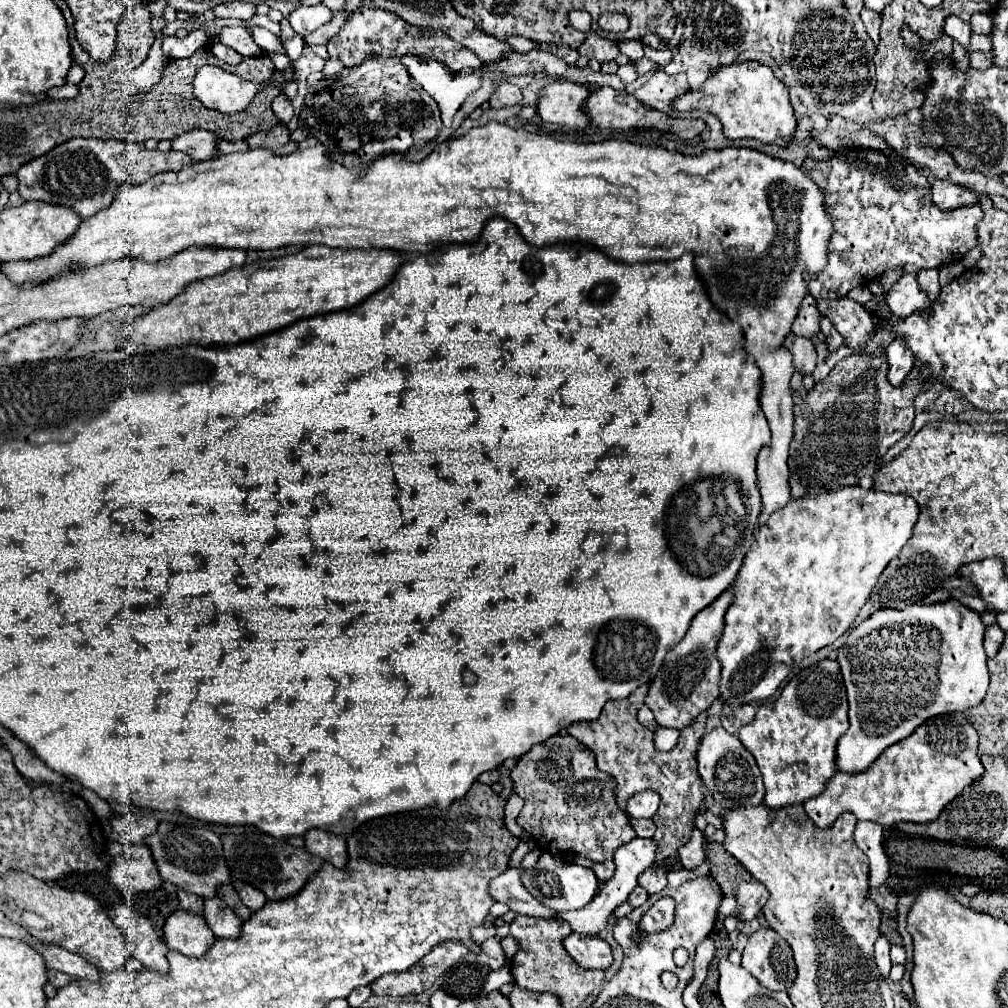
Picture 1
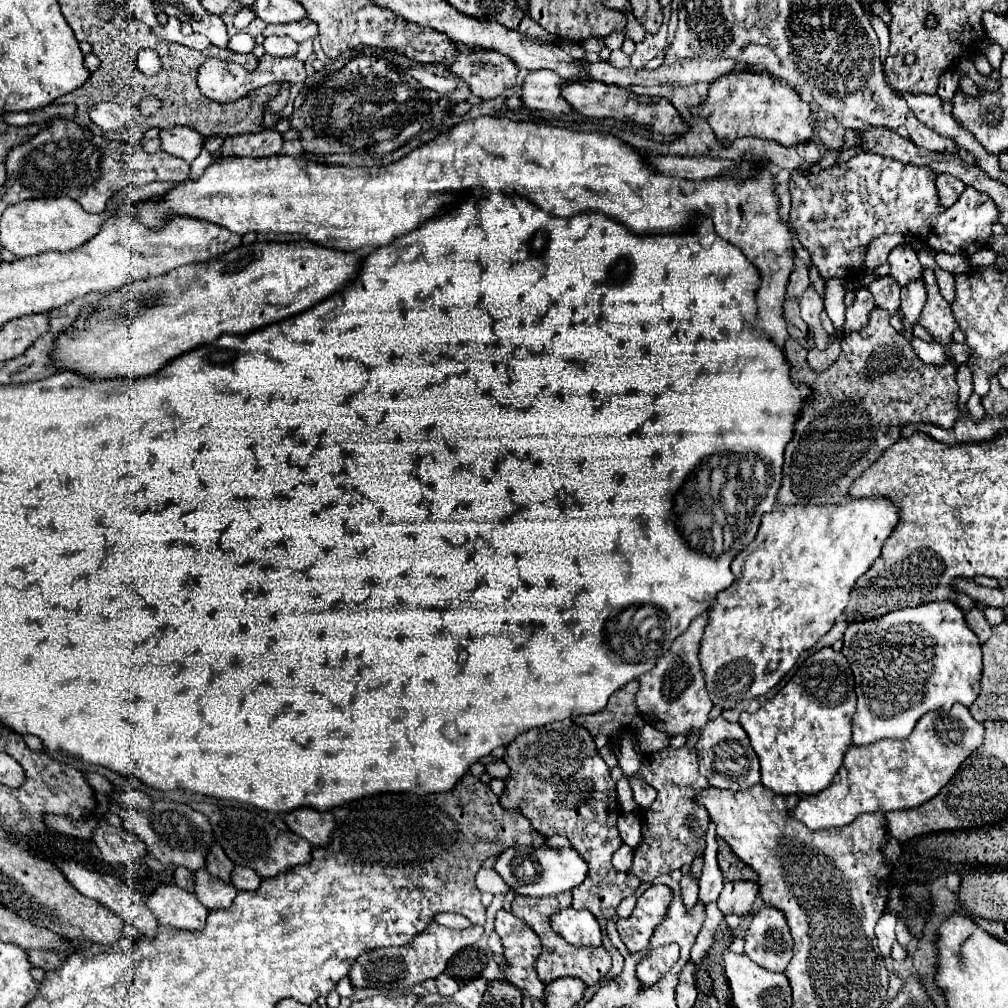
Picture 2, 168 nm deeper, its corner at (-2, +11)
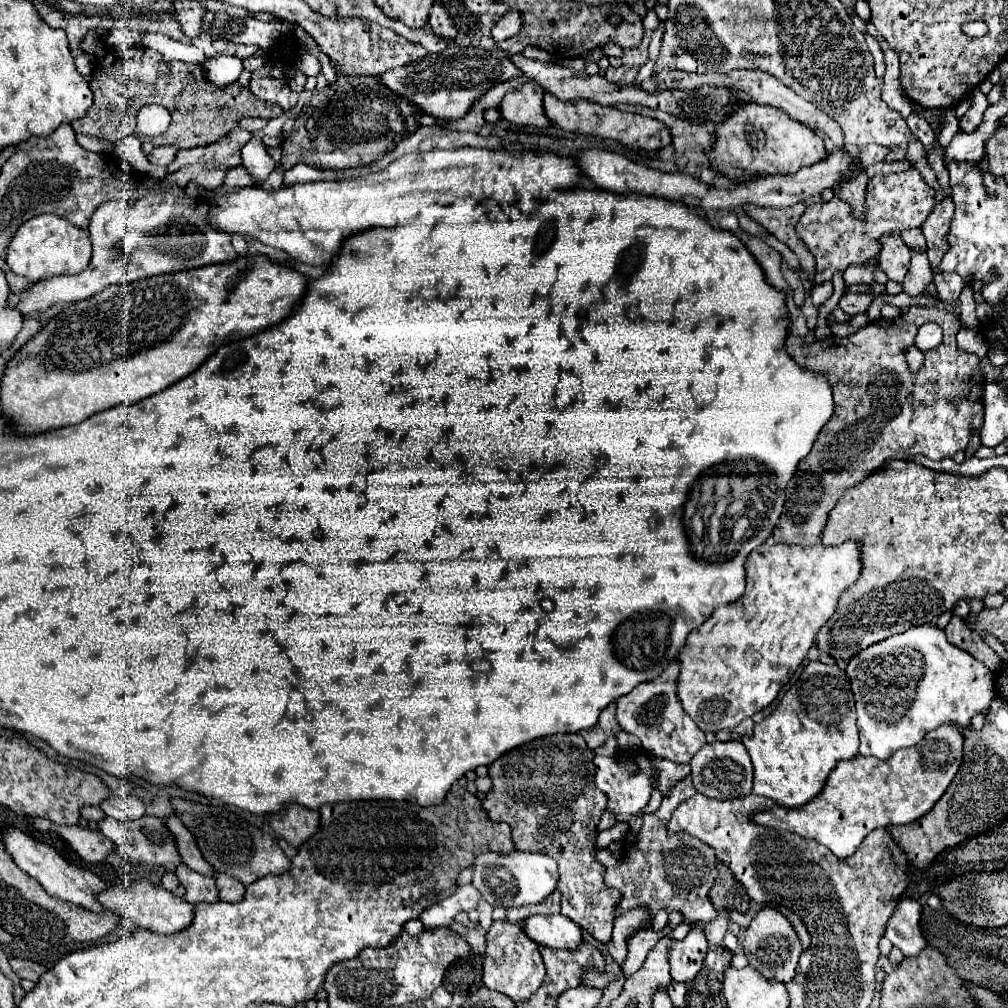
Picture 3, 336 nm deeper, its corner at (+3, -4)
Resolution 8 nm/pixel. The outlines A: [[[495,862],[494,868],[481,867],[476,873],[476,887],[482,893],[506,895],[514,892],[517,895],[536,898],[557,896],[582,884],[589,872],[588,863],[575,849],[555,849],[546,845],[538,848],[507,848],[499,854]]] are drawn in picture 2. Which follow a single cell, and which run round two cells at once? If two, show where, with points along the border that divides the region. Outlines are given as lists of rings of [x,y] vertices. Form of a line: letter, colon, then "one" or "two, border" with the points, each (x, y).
A: two, border (493, 868), (504, 880), (513, 891)

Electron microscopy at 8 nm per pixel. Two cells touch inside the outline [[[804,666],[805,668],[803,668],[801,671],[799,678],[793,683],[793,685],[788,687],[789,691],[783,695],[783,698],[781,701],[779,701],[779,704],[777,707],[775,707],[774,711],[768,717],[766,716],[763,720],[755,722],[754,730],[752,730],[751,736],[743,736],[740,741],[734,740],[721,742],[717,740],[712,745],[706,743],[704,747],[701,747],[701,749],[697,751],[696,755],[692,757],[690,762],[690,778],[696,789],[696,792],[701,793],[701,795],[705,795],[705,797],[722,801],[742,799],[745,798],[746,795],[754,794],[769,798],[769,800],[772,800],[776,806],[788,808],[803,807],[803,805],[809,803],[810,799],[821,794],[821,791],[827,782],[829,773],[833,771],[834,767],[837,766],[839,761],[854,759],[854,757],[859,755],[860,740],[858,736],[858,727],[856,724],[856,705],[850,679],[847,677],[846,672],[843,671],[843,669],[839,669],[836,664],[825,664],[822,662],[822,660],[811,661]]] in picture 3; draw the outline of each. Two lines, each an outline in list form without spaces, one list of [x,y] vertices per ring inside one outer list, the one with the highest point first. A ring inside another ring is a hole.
[[[822,660],[819,661],[811,661],[804,665],[805,668],[801,671],[801,675],[797,681],[793,683],[790,687],[788,687],[789,691],[783,695],[781,701],[777,707],[775,707],[774,711],[763,720],[755,722],[754,730],[752,730],[751,736],[743,736],[741,738],[741,743],[745,747],[747,754],[753,764],[754,769],[754,779],[753,779],[753,791],[752,794],[763,796],[772,800],[776,806],[788,807],[788,808],[798,808],[803,807],[803,805],[809,803],[809,800],[812,798],[817,797],[821,794],[825,783],[827,782],[829,773],[833,771],[834,767],[837,766],[839,761],[847,761],[850,759],[854,759],[859,755],[859,747],[860,747],[860,740],[858,736],[858,727],[856,724],[857,715],[856,715],[856,705],[855,699],[853,696],[853,690],[851,688],[851,683],[849,677],[843,669],[839,669],[836,664],[825,664]]]
[[[715,741],[712,745],[706,743],[697,751],[690,762],[690,778],[696,792],[718,800],[742,799],[752,794],[754,769],[753,764],[741,741]]]

